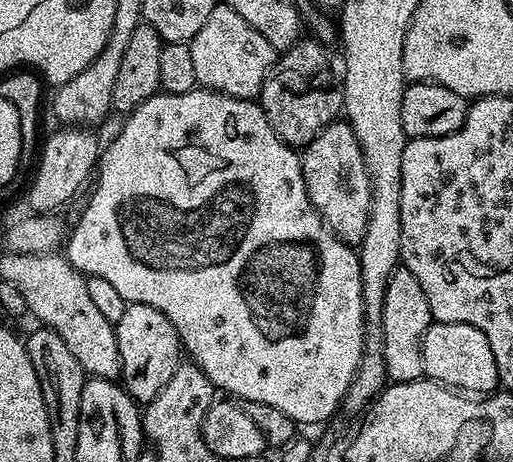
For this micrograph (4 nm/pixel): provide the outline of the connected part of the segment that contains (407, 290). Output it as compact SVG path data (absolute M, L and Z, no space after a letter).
M404 266L398 267L392 274L392 278L388 278L388 290L384 290L382 353L387 381L403 384L423 379L422 339L426 331L430 329L431 323L428 297L424 295L416 274L412 274L412 270Z

